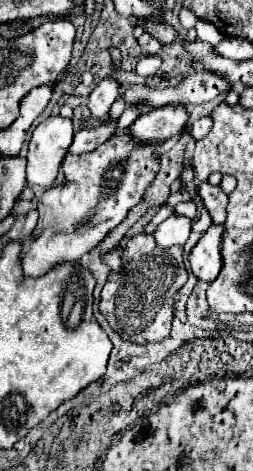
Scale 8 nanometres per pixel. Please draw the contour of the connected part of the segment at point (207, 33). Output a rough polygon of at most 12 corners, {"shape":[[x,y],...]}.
{"shape":[[196,22],[198,40],[216,46],[224,36],[218,34],[216,26]]}

